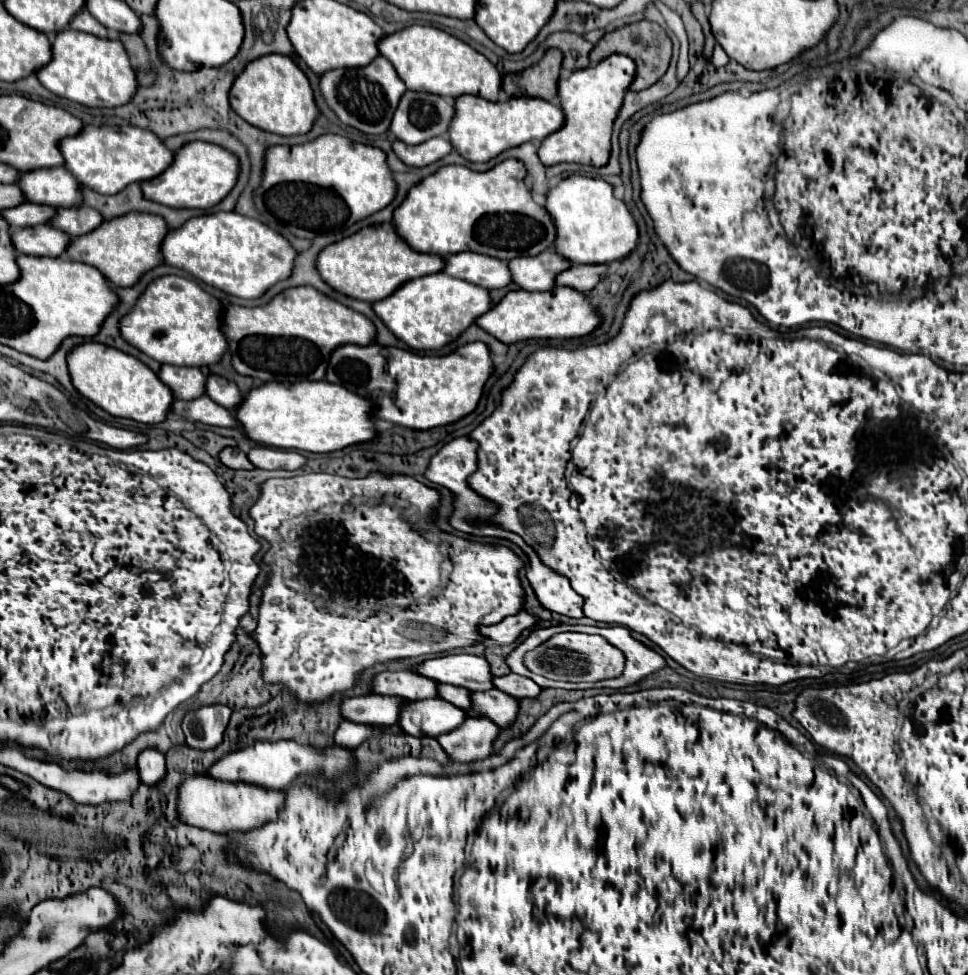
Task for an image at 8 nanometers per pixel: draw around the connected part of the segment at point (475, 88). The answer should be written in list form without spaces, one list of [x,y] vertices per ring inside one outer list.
[[[412,25],[392,35],[386,35],[384,41],[380,41],[380,55],[384,55],[394,65],[398,77],[412,91],[428,91],[448,97],[478,95],[488,101],[498,99],[502,77],[498,69],[494,67],[494,81],[492,81],[492,63],[482,53],[474,51],[470,45],[466,45],[464,41],[452,37],[442,29]]]

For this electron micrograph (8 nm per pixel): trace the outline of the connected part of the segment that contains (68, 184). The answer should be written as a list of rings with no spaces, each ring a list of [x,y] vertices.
[[[64,167],[20,173],[20,181],[16,183],[32,203],[50,207],[78,207],[82,203],[80,185]]]

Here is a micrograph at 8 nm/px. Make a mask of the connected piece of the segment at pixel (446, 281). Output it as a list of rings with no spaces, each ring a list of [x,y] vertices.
[[[446,273],[424,275],[400,285],[392,295],[374,303],[374,313],[410,349],[436,351],[454,341],[476,317],[492,307],[488,289],[448,277]]]

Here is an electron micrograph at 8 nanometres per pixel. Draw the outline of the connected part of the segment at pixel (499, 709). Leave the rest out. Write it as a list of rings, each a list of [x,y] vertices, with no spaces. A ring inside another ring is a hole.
[[[498,689],[472,693],[472,709],[468,711],[472,717],[486,715],[496,725],[510,727],[516,721],[516,713],[520,713],[520,703],[516,697],[508,697],[508,693],[500,693]]]

